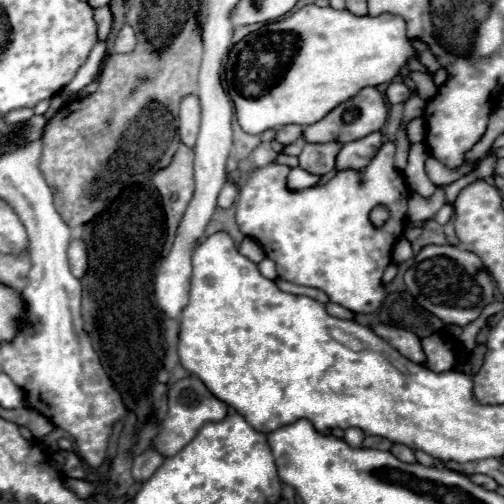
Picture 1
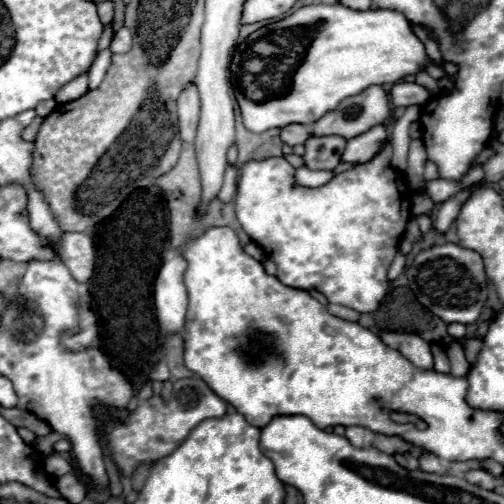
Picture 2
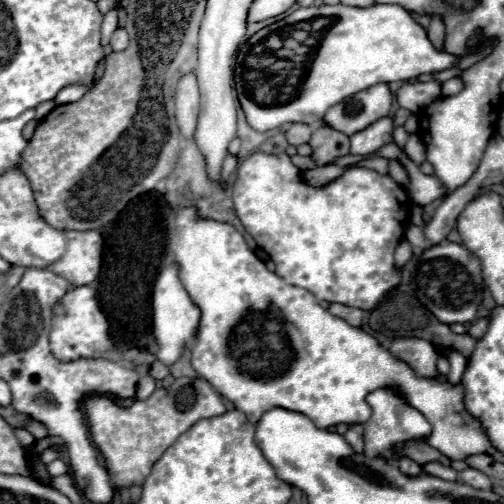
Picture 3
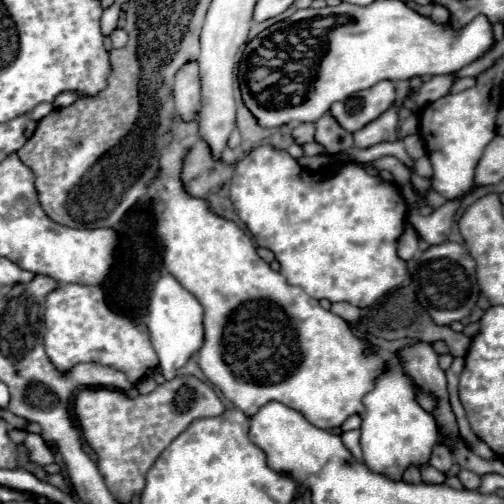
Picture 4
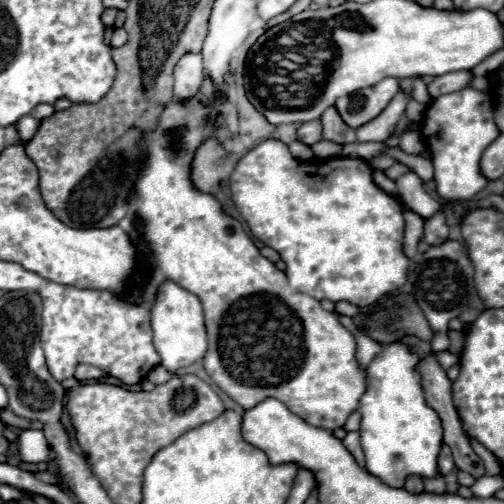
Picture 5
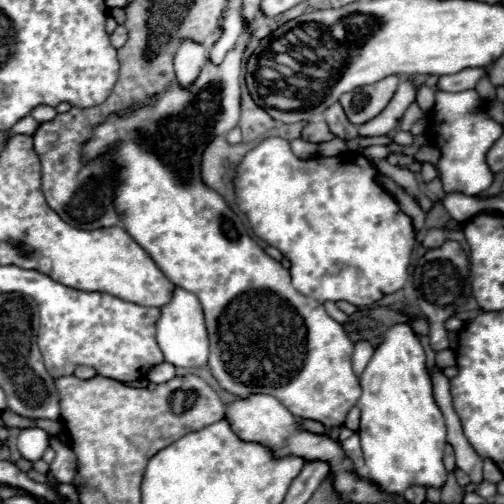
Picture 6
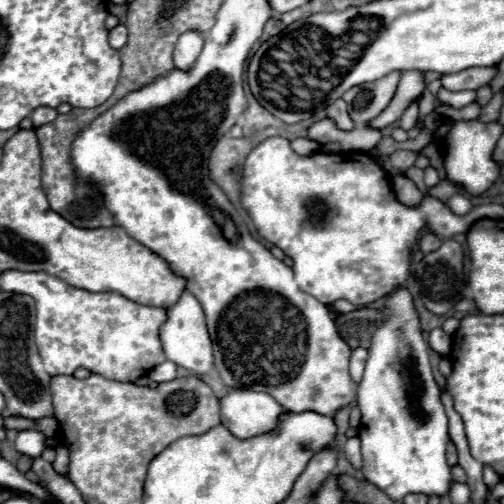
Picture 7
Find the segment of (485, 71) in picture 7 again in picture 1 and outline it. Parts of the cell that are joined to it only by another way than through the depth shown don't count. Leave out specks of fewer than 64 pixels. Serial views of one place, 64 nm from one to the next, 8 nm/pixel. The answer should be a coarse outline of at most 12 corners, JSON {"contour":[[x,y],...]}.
{"contour":[[390,82],[386,98],[390,104],[402,104],[412,96],[404,82]]}

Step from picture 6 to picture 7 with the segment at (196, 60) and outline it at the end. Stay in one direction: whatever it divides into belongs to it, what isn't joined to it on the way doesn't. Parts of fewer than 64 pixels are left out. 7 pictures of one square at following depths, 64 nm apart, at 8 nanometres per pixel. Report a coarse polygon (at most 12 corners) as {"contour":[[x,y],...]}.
{"contour":[[188,30],[178,38],[174,66],[190,70],[204,46],[204,36]]}

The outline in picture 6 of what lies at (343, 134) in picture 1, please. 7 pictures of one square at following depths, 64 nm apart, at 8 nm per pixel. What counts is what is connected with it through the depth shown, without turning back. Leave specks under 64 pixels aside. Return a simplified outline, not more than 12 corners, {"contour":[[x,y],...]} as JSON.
{"contour":[[398,76],[346,92],[340,98],[348,120],[378,116],[394,96]]}

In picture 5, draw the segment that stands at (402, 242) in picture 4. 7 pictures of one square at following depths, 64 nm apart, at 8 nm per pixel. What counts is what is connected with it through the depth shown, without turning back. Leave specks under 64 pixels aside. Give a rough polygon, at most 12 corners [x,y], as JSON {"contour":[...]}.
{"contour":[[404,208],[406,256],[416,254],[424,232],[424,218]]}

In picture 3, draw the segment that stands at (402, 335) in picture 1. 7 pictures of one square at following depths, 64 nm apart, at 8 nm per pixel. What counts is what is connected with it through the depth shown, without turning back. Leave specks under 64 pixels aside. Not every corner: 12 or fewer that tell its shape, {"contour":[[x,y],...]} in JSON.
{"contour":[[394,340],[390,352],[416,376],[440,378],[434,344]]}

